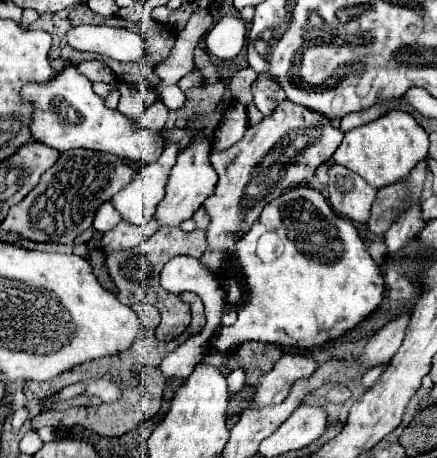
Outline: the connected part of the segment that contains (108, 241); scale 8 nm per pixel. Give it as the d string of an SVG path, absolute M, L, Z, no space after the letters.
M151 218L149 224L145 226L131 226L131 222L119 222L115 228L103 234L103 250L105 252L115 252L115 250L129 250L143 240L151 238L159 230L159 222Z

